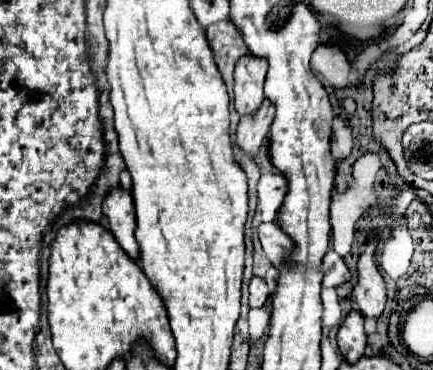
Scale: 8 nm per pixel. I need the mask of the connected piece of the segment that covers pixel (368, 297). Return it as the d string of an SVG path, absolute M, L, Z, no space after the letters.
M368 239L366 251L358 261L358 283L354 287L354 303L364 317L378 319L386 303L386 285L374 261L376 239Z

